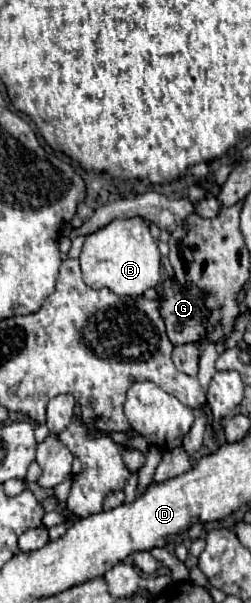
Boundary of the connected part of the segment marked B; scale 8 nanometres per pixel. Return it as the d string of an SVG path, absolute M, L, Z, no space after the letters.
M140 217L114 219L106 227L86 235L82 253L78 257L84 283L92 289L108 287L116 295L138 297L148 287L160 285L160 251L150 235L148 223Z

